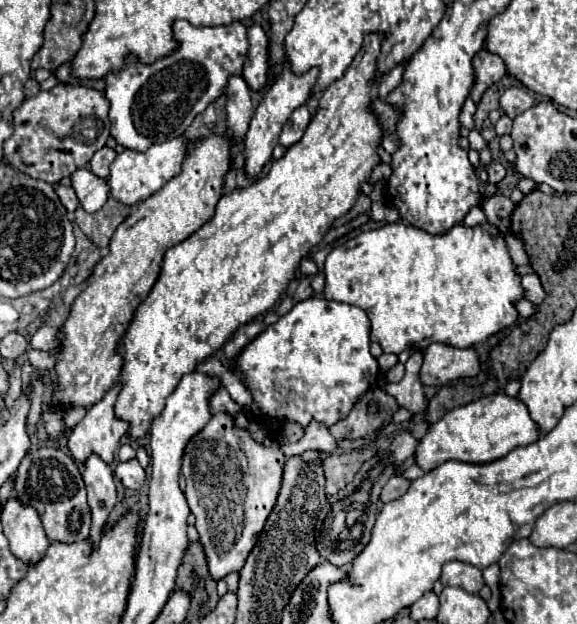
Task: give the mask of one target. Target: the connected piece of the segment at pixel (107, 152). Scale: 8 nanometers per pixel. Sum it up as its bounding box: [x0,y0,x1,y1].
[90,147,116,179]

